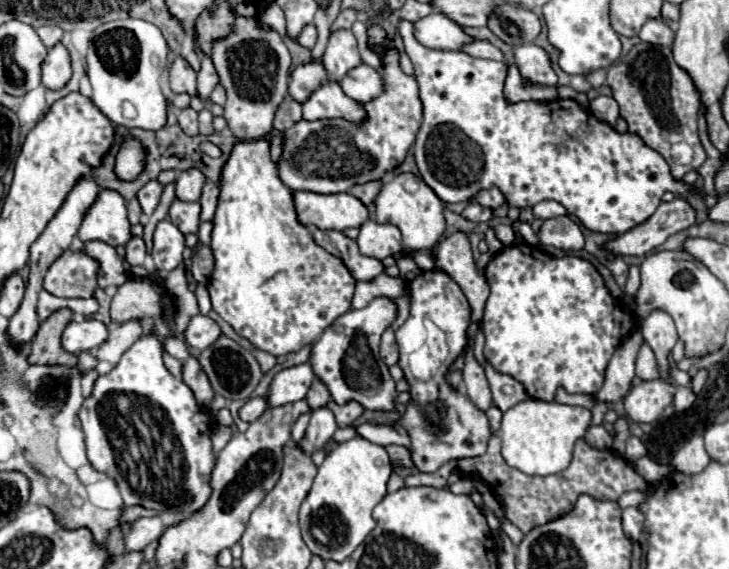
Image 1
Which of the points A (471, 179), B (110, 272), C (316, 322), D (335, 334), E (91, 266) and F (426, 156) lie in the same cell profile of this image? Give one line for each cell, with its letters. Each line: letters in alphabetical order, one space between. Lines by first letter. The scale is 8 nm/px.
A F
B
C
D
E

